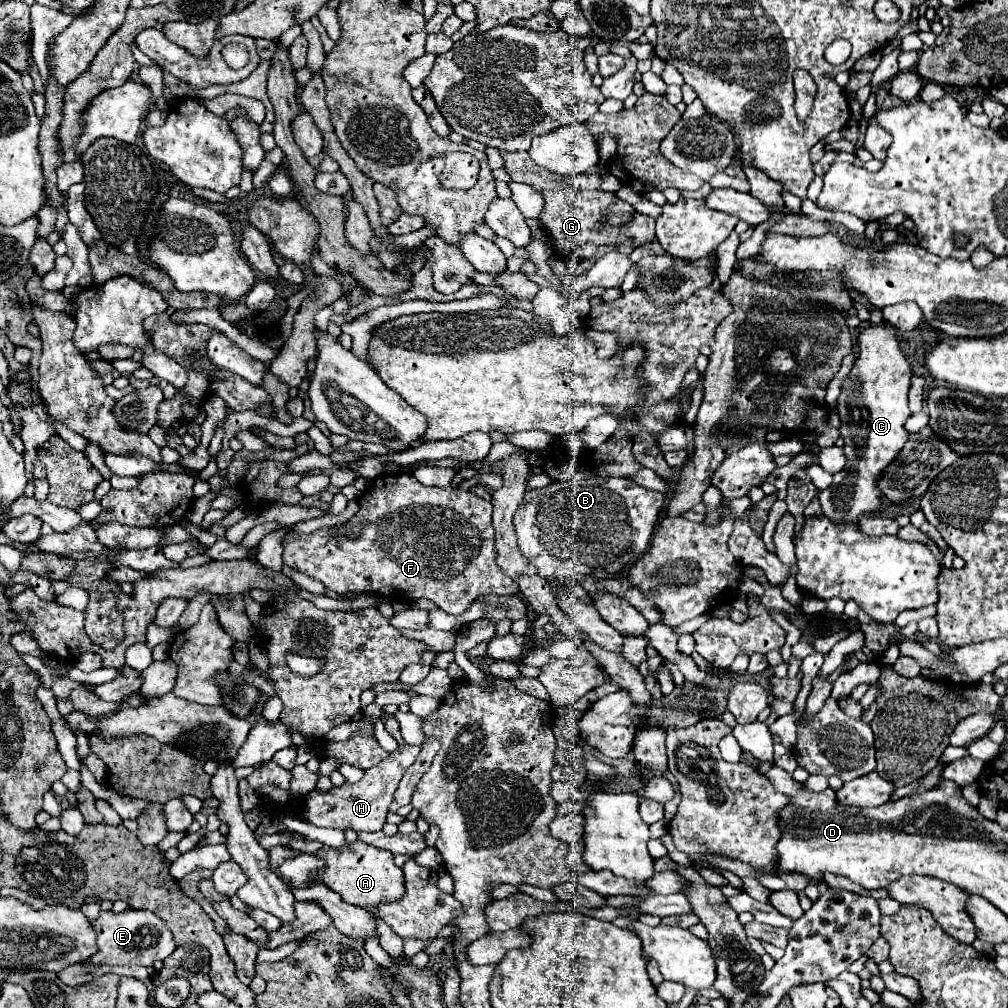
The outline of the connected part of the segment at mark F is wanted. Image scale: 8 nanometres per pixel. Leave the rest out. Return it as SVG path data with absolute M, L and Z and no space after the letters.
M383 473L379 475L377 479L373 479L369 483L369 487L365 489L365 493L359 497L359 511L355 513L355 517L351 519L353 523L363 523L363 533L361 537L349 541L349 539L331 539L329 537L329 529L321 529L321 531L315 531L311 535L295 535L295 533L287 533L285 539L283 539L283 563L289 565L291 569L299 571L299 573L305 573L317 581L321 581L329 591L335 591L335 593L347 593L347 591L357 591L357 593L377 593L377 595L383 595L383 597L389 597L389 599L421 599L421 597L427 597L431 601L435 601L445 613L449 615L461 615L463 611L469 609L469 605L477 599L477 597L485 597L489 593L495 593L495 595L517 595L519 593L519 585L513 583L495 563L495 547L493 547L493 537L495 537L495 531L493 531L493 525L491 525L491 513L493 513L493 505L475 495L473 491L465 491L461 487L449 487L449 489L441 489L441 487L425 487L421 485L411 473Z

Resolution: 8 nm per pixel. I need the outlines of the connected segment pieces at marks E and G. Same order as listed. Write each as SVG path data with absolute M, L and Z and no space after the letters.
M101 911L99 917L91 921L91 925L97 933L95 959L99 959L99 965L153 965L155 961L167 959L175 951L171 931L159 917L149 911Z
M515 151L515 153L501 153L505 161L505 171L513 181L525 183L535 187L537 191L543 193L545 197L545 207L539 215L543 227L549 233L553 251L557 257L565 261L581 261L581 259L591 259L595 255L595 249L601 245L629 245L629 247L639 247L647 245L655 239L655 219L643 213L635 213L629 221L629 225L619 225L617 229L609 229L609 225L601 225L601 217L609 215L609 205L617 201L615 193L603 191L601 189L601 175L597 173L583 173L583 175L573 175L573 177L563 177L549 173L547 169L541 169L539 165L533 163L529 153L525 151Z

